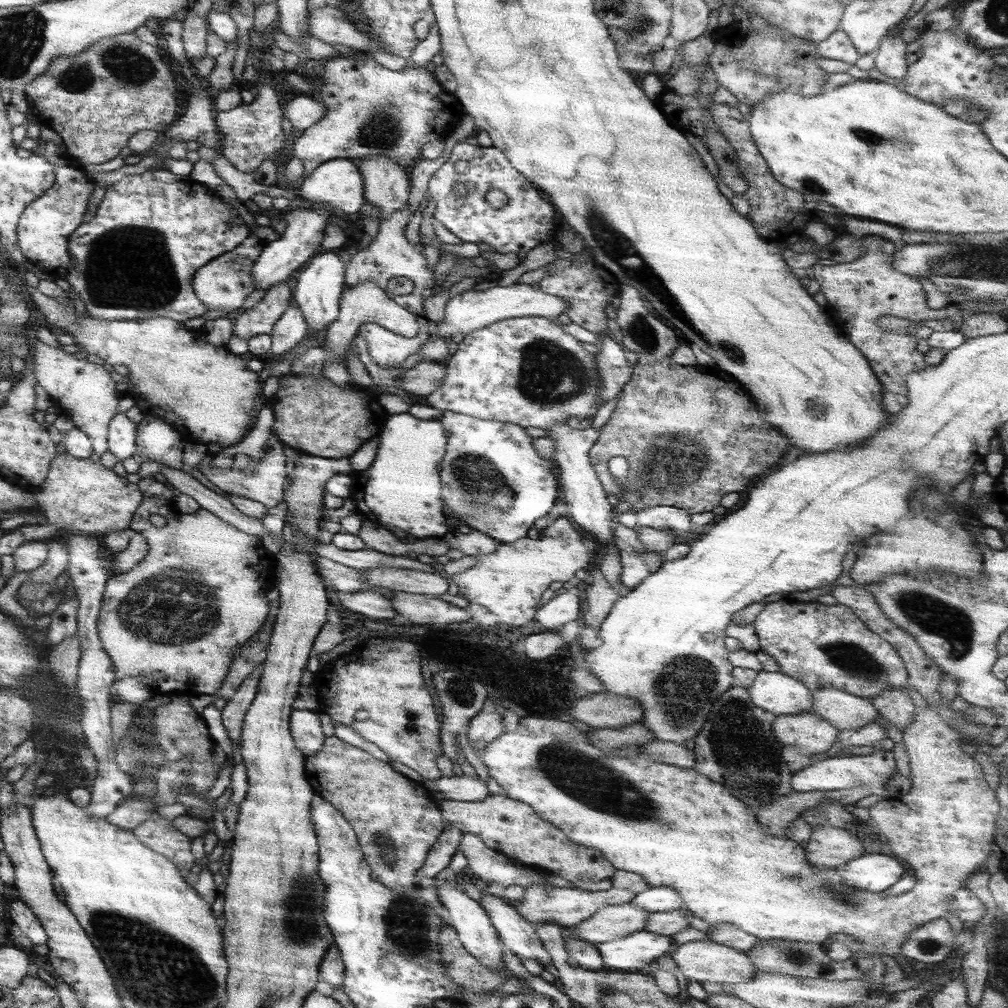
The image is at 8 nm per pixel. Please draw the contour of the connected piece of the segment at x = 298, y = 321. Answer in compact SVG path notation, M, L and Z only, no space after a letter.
M290 304L274 323L273 331L270 333L271 349L269 353L280 356L280 354L288 352L302 342L304 336L307 336L308 330L302 311L295 304Z

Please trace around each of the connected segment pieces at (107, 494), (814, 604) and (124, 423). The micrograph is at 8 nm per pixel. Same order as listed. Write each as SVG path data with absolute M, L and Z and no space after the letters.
M66 452L54 457L47 478L36 492L36 505L46 516L46 524L76 530L86 537L100 538L115 531L129 531L132 517L143 499L137 484L130 483L99 462L79 460Z
M784 598L765 603L764 610L755 616L753 625L760 644L759 650L776 660L781 673L799 680L813 692L832 688L869 700L895 688L908 692L906 684L909 683L909 676L897 650L879 634L872 632L844 604L825 606L816 600L799 602Z
M118 413L109 422L107 452L121 463L130 457L137 456L136 435L137 424L132 422L125 413Z

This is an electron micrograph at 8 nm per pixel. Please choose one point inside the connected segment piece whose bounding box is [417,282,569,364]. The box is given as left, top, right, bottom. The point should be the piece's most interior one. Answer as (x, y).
(473, 309)

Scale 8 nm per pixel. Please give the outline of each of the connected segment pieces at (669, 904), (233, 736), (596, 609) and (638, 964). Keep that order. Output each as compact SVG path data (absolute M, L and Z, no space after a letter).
M648 887L637 894L631 903L639 909L653 912L668 912L683 907L683 898L670 887Z
M258 665L243 681L240 688L236 691L236 694L232 696L230 700L227 700L226 706L221 712L221 717L223 720L223 725L225 726L226 732L232 741L232 752L237 748L236 743L240 741L241 730L243 727L243 720L248 707L252 704L254 697L256 696L258 685L261 679L263 668L262 665Z
M599 565L589 572L593 583L588 583L586 589L586 612L584 612L584 622L586 627L592 628L596 634L600 632L600 625L608 614L612 611L614 604L622 596L626 596L631 589L623 585L616 584L612 587L602 575Z
M642 930L595 947L607 970L637 973L658 957L672 954L675 946L671 936Z

